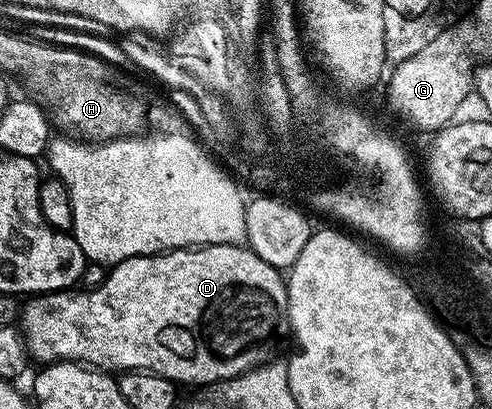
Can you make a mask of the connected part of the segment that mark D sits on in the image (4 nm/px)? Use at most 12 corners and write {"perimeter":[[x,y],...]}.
{"perimeter":[[245,244],[25,299],[38,364],[217,384],[291,337]]}

